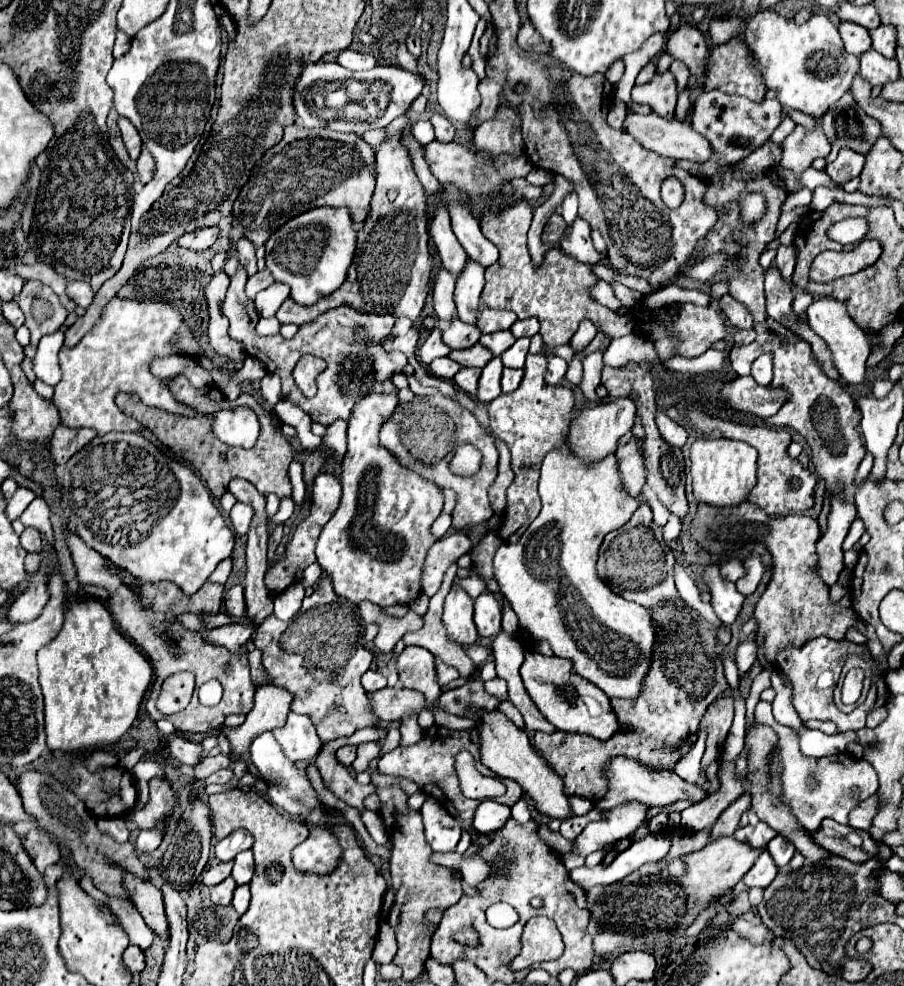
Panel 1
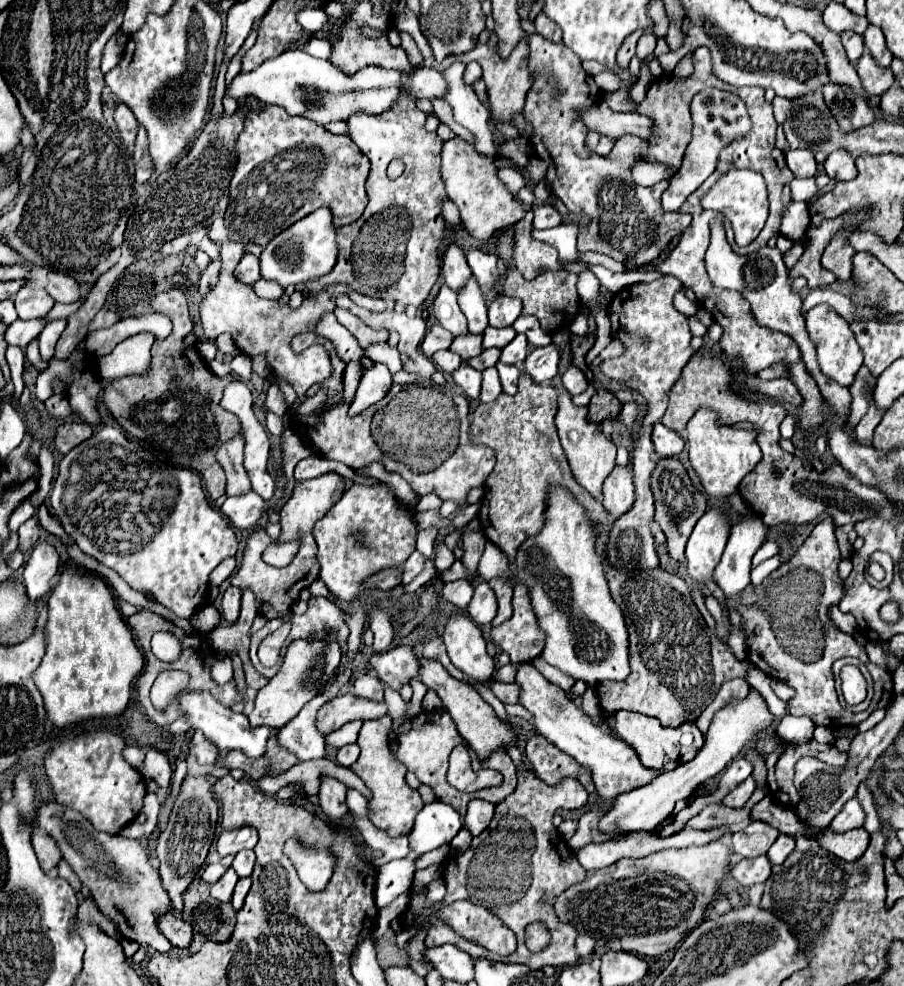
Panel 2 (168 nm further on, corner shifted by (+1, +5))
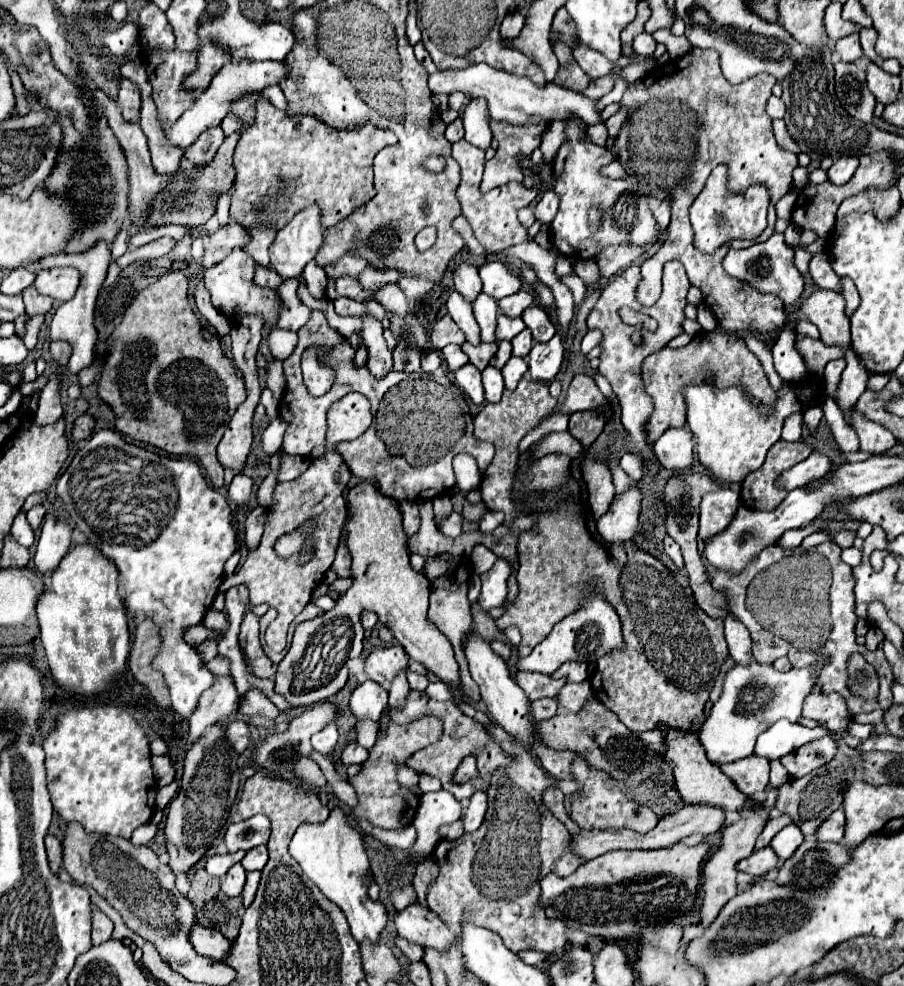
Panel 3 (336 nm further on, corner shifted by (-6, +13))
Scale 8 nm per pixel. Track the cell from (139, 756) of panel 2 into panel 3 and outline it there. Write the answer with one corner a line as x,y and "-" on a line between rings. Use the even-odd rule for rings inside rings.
152,756
152,770
158,786
166,786
168,782
174,780
174,768
168,756

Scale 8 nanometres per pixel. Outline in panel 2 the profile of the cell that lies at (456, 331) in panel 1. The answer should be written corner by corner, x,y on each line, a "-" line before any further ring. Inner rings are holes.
467,334
467,336
457,336
451,344
451,352
459,354
463,362
467,362
469,358
475,358
477,354
481,354
481,336
475,334

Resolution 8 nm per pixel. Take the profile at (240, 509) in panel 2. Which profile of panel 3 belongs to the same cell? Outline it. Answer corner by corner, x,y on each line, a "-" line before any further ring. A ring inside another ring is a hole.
236,474
230,488
228,488
228,496
236,506
248,508
250,500
254,496
254,480
246,474

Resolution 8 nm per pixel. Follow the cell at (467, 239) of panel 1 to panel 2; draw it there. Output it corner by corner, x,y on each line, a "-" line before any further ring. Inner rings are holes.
467,250
467,262
473,272
473,278
479,282
483,292
495,288
499,284
499,266
497,266
497,256
483,252
483,250

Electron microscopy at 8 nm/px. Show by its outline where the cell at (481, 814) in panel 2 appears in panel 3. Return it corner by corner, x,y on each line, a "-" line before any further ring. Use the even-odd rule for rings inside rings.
476,792
470,798
470,804
468,804
466,814
464,814
464,830
466,832
478,830
480,824
484,822
486,810
488,810
488,796
486,796
486,792

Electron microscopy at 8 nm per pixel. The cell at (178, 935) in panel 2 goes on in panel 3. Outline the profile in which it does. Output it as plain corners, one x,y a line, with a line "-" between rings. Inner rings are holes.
194,922
194,926
190,928
190,942
194,946
194,950
202,956
208,956
212,960
222,960
224,954
230,948
230,942
216,930
204,928
198,922

